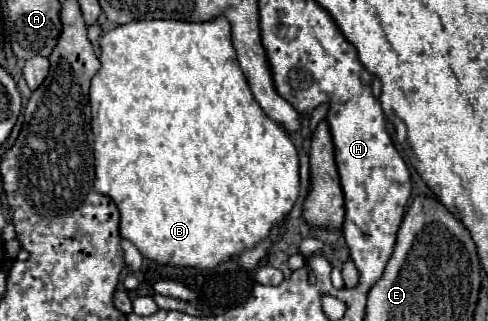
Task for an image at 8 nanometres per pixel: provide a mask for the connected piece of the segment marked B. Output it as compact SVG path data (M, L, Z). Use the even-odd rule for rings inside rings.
M225 17L207 23L187 21L133 21L119 25L101 37L101 69L91 79L89 107L91 107L91 129L93 129L93 157L95 157L95 189L109 195L121 213L121 237L131 241L143 257L173 267L201 267L213 269L223 261L239 257L243 251L253 249L271 235L271 229L281 225L293 203L299 197L299 155L281 125L269 119L259 103L255 101L247 79L237 63L237 55L231 43L231 25Z

